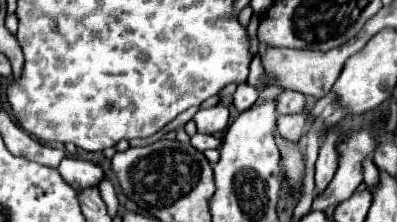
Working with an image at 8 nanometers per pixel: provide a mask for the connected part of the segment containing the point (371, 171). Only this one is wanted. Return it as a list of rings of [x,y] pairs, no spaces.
[[[366,159],[366,163],[362,167],[364,167],[364,183],[366,183],[366,189],[368,191],[374,191],[378,187],[378,183],[380,183],[380,171],[372,163],[372,159]]]

